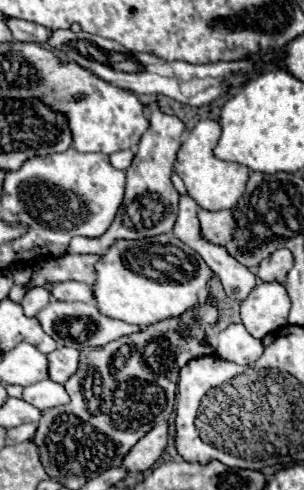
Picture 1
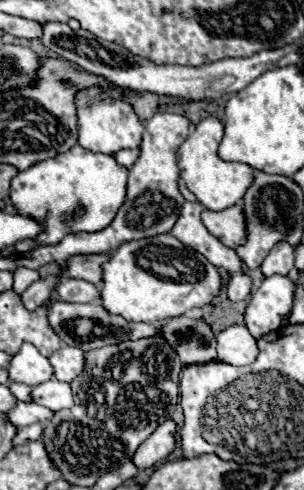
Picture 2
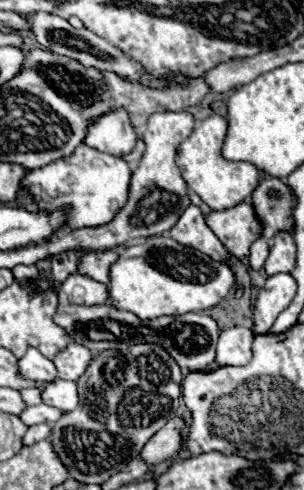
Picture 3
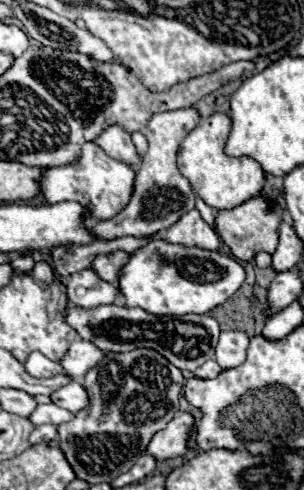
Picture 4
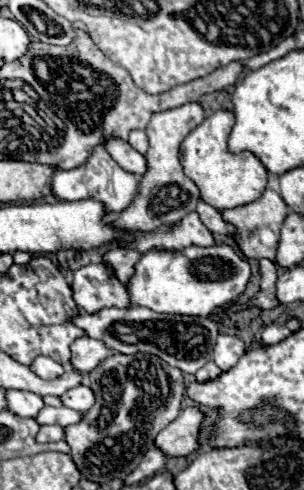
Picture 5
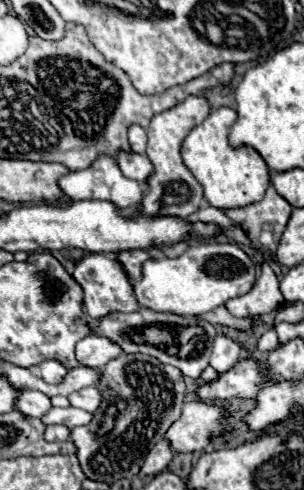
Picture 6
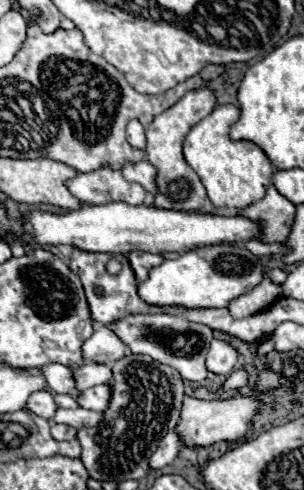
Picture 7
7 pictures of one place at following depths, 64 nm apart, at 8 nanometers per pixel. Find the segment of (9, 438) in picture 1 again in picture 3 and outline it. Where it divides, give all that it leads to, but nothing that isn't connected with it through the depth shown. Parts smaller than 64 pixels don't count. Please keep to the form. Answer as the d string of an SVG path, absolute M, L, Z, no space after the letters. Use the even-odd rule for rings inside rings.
M36 424L36 426L30 426L22 438L24 444L34 444L34 442L40 442L40 440L46 440L48 438L48 432L50 432L50 426L48 424Z

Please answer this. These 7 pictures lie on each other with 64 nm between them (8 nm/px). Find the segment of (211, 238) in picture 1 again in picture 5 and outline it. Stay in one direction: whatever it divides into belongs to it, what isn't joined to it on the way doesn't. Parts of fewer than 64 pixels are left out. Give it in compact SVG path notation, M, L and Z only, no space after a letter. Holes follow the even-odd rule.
M266 190L258 200L250 202L250 204L230 208L230 210L222 210L222 218L236 228L236 232L230 234L230 238L236 242L240 254L248 260L270 258L272 262L275 262L278 238L280 238L280 226L282 226L286 216L288 216L288 206L274 190Z

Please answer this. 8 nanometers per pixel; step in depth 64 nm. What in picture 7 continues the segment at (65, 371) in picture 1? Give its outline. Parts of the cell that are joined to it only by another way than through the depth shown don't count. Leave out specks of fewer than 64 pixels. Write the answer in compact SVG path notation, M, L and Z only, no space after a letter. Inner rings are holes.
M108 328L96 330L84 344L82 344L82 356L84 360L96 362L96 364L112 364L128 354L128 346Z

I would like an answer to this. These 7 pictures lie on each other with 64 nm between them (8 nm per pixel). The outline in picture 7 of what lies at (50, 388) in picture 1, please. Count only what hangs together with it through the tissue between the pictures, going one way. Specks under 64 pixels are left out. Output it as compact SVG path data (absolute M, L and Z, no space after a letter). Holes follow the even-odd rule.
M100 384L100 386L92 386L86 394L78 394L76 402L82 408L102 412L108 406L108 396L110 396L110 386L108 384Z

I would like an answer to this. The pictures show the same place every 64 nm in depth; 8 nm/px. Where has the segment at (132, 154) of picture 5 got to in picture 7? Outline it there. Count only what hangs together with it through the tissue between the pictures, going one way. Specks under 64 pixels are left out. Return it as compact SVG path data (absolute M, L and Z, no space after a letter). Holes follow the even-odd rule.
M140 160L140 162L124 162L122 166L122 174L126 180L140 184L142 188L146 188L148 192L156 194L156 168L148 162L148 160Z

